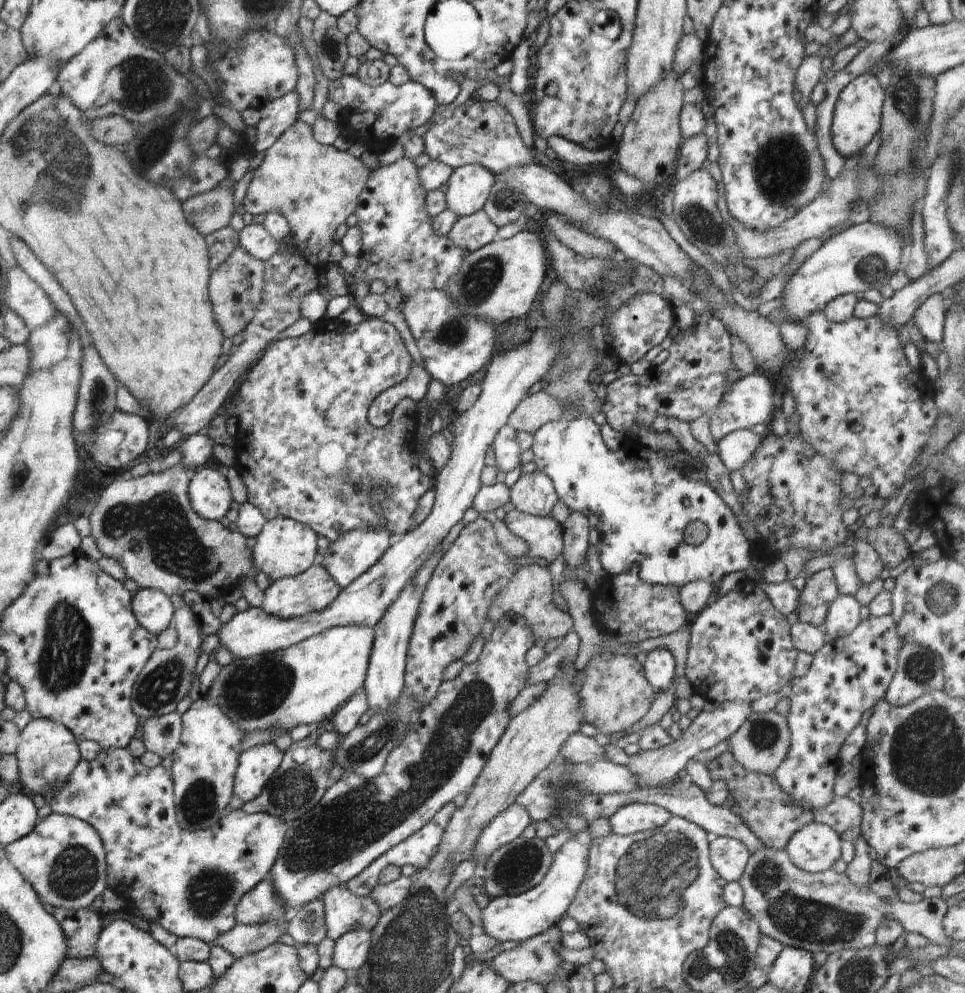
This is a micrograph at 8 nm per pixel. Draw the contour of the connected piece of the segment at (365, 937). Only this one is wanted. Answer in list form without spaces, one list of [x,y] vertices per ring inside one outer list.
[[[366,929],[348,931],[335,940],[332,965],[355,974],[367,960],[371,945],[371,932]]]

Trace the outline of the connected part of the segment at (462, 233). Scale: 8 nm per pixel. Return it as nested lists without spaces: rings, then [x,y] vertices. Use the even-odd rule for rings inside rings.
[[[482,208],[470,216],[458,217],[447,237],[457,247],[471,253],[492,242],[498,229]]]

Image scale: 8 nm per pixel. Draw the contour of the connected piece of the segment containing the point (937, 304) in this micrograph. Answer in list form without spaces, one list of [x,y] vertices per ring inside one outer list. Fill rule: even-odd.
[[[934,293],[920,303],[911,319],[926,339],[940,343],[943,340],[945,313],[944,296]]]

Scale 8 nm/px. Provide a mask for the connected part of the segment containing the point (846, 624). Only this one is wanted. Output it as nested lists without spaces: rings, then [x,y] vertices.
[[[839,593],[827,608],[824,621],[827,638],[834,640],[850,634],[861,621],[860,607],[854,595]]]

